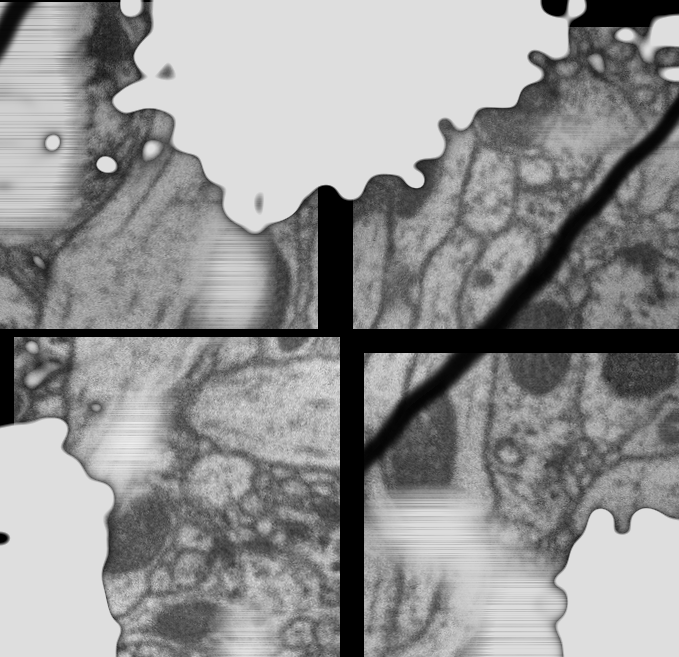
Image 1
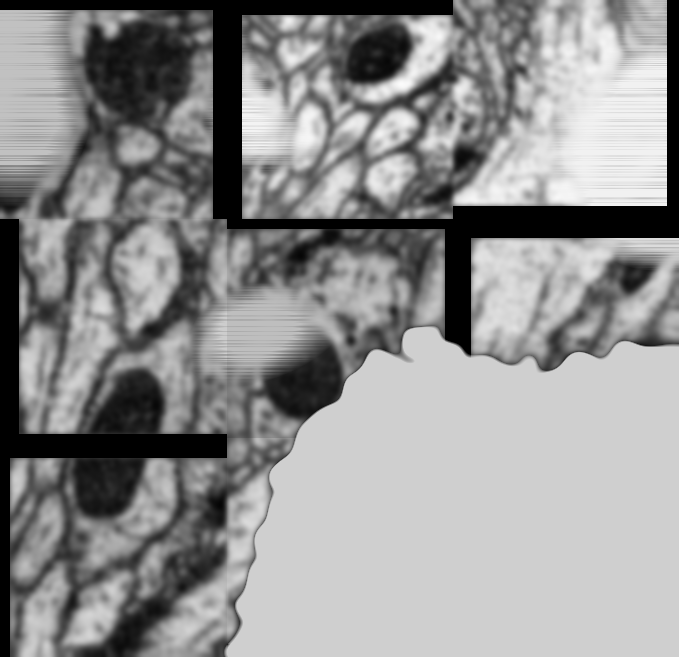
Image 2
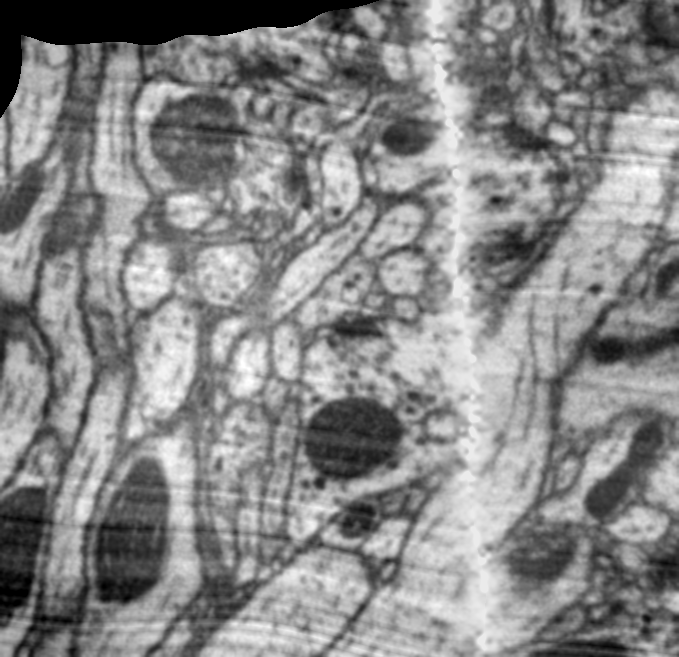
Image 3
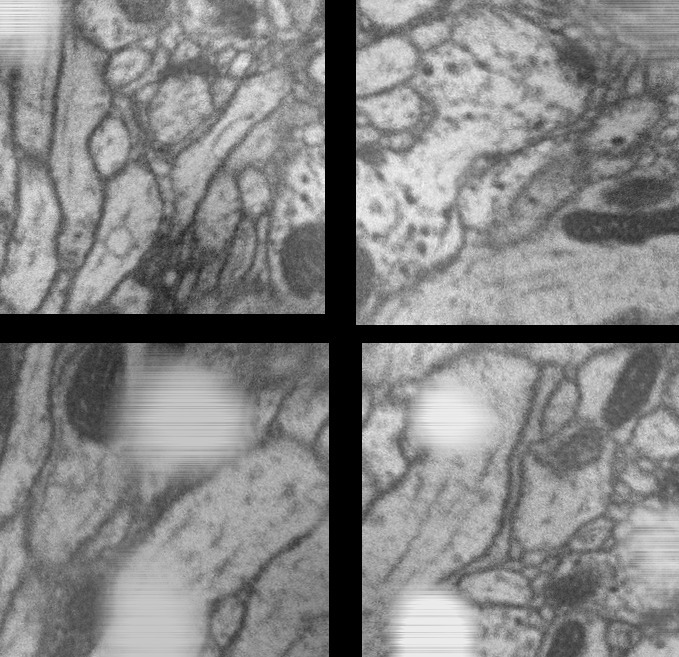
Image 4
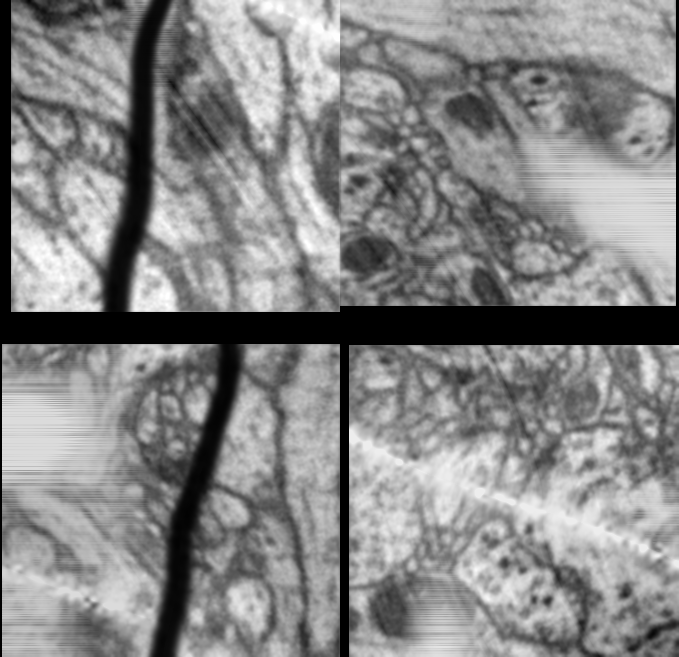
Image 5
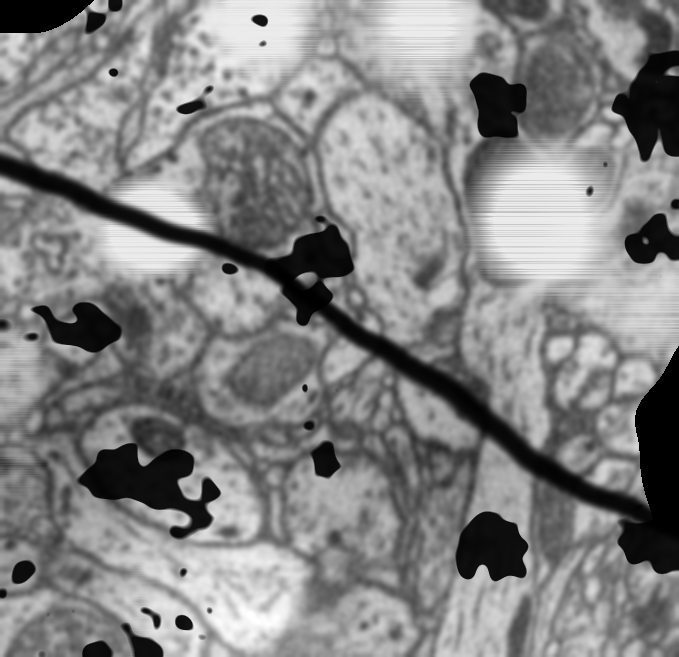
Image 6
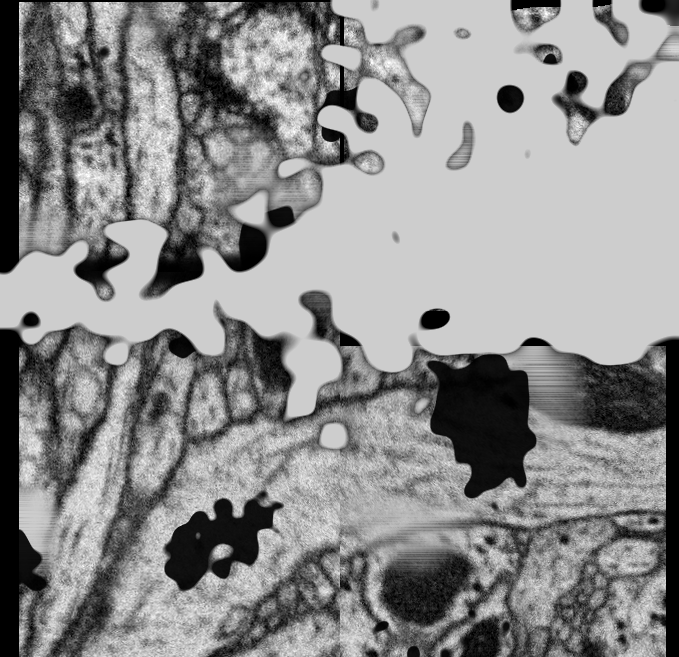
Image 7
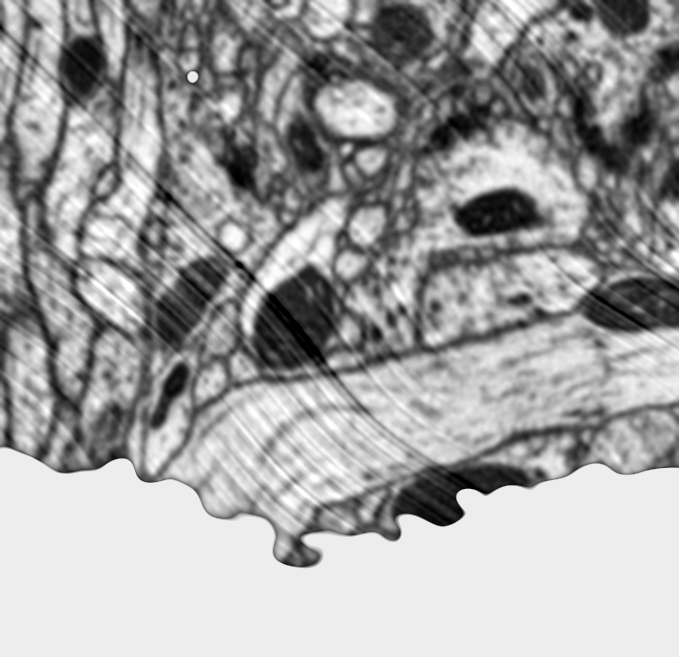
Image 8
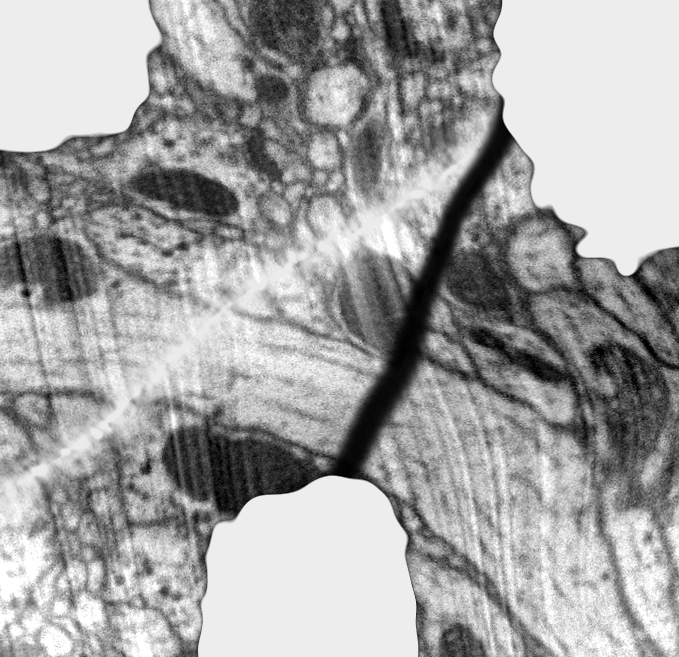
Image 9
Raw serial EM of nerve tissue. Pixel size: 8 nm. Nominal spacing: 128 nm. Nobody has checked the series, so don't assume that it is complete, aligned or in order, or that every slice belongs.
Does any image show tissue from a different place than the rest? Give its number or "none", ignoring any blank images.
6

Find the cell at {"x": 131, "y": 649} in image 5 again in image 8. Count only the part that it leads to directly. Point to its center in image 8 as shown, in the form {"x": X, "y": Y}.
{"x": 242, "y": 368}

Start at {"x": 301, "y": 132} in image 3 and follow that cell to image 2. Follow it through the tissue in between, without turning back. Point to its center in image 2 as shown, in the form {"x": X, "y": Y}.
{"x": 291, "y": 53}

